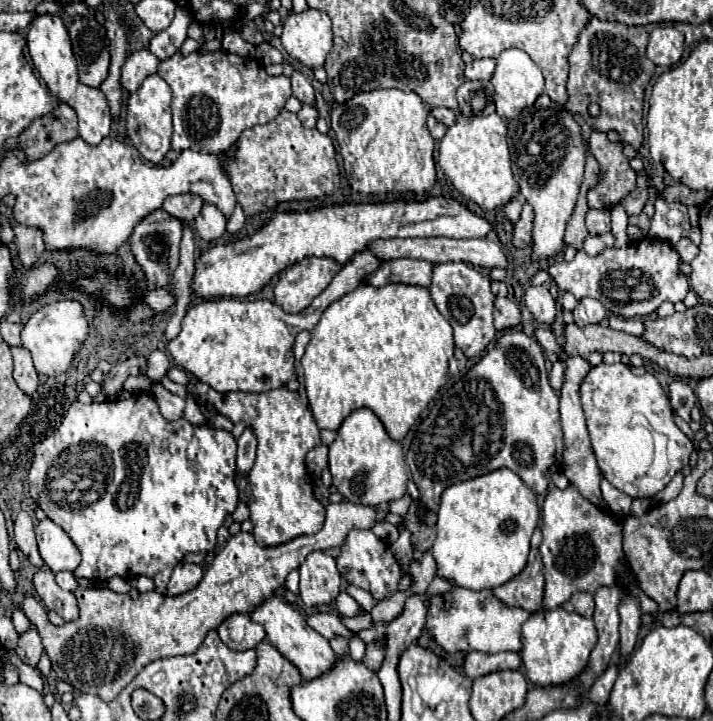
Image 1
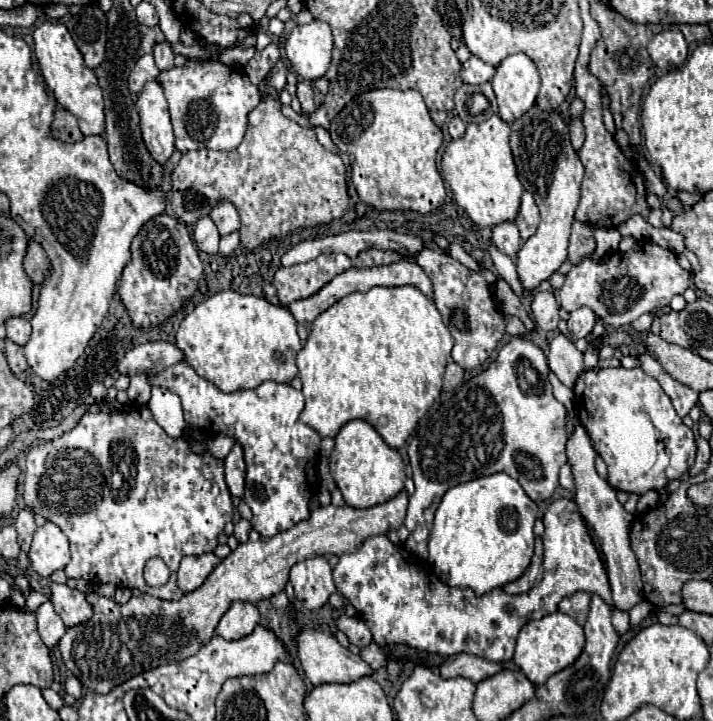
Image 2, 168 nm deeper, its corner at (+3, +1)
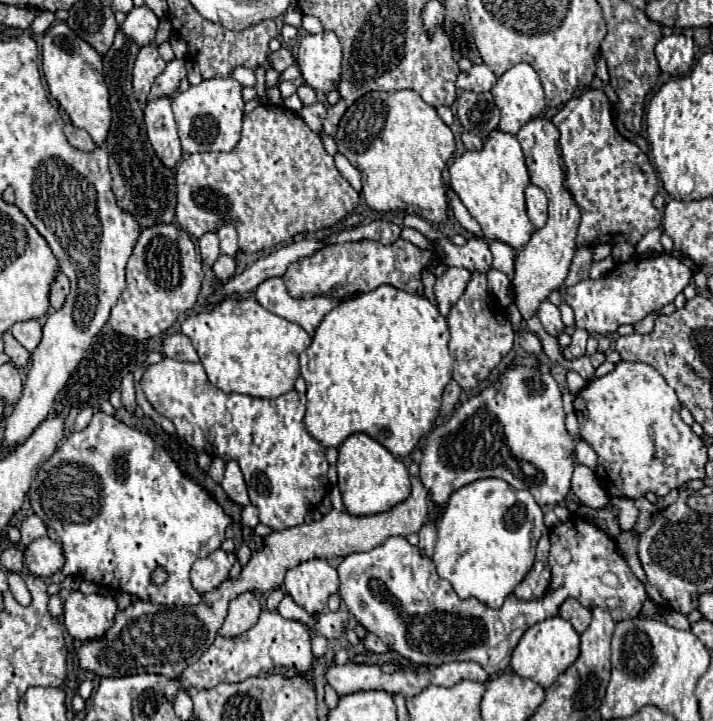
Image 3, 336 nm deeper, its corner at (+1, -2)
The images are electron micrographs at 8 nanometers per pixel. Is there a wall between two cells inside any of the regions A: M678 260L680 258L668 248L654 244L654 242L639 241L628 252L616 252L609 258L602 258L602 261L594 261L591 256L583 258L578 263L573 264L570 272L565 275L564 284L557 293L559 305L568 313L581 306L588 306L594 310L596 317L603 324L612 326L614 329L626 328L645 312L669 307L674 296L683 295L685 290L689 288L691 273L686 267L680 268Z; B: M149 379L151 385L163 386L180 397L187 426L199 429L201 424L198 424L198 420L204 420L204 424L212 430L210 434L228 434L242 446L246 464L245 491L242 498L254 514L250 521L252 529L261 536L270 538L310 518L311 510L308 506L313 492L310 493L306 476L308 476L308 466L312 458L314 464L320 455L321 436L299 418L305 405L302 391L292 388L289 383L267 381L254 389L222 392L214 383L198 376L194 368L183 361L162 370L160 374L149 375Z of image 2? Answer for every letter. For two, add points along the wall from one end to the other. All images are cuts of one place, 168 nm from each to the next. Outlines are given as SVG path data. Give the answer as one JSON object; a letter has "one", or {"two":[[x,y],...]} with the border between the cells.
{"A":"one","B":"one"}

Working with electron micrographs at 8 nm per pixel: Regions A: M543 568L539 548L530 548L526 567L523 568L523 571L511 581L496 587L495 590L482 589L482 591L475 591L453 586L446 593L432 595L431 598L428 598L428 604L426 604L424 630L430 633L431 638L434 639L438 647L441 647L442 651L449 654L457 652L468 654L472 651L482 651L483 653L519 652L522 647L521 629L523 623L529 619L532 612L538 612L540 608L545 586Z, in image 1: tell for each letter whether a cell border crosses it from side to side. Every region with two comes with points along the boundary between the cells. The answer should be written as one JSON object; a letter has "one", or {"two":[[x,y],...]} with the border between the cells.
{"A":{"two":[[493,590],[492,592],[509,606],[521,606],[530,613]]}}

